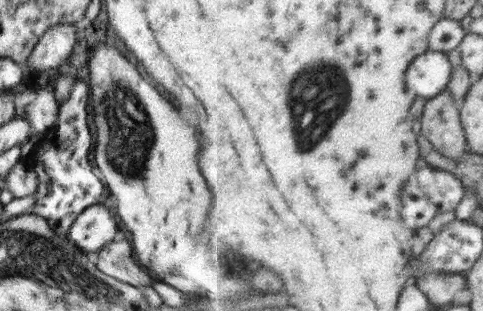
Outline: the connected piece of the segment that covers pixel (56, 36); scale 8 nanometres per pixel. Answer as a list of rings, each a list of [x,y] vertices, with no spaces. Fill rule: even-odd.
[[[56,24],[47,28],[32,46],[26,65],[29,70],[48,71],[64,64],[80,36],[78,24]]]

